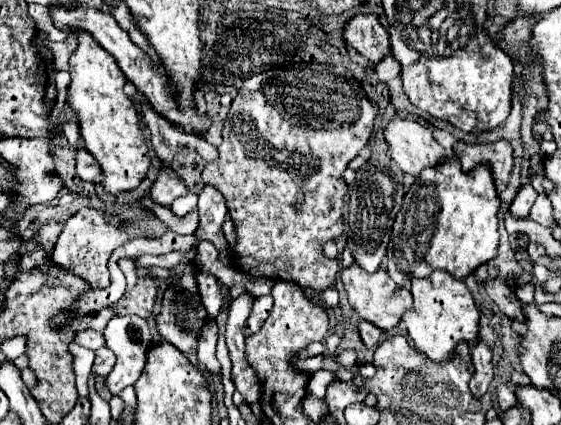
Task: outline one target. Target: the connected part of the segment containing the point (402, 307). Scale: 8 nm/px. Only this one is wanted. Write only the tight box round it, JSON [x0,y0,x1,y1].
[340,264,412,332]

